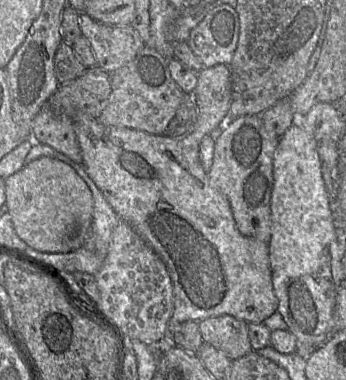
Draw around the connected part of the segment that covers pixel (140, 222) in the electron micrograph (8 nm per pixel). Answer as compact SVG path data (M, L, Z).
M217 64L209 68L204 67L202 70L200 70L198 72L198 83L194 90L193 100L198 108L197 121L191 126L185 135L177 138L172 138L165 134L152 135L141 130L135 130L127 127L107 126L100 123L97 119L89 116L76 116L72 119L73 130L77 135L77 140L82 152L82 166L84 167L85 172L100 189L116 215L122 221L131 226L162 260L171 278L174 295L174 310L168 322L165 336L163 340L160 341L159 345L175 345L172 343L172 336L179 329L181 324L186 321L200 322L210 317L230 315L247 323L262 323L278 308L278 299L274 293L272 283L268 243L243 236L239 232L236 227L229 201L221 192L210 184L209 175L203 169L200 160L199 151L202 139L206 135L209 135L213 129L223 125L227 119L231 118L229 116L229 109L232 100L232 77L229 65Z

